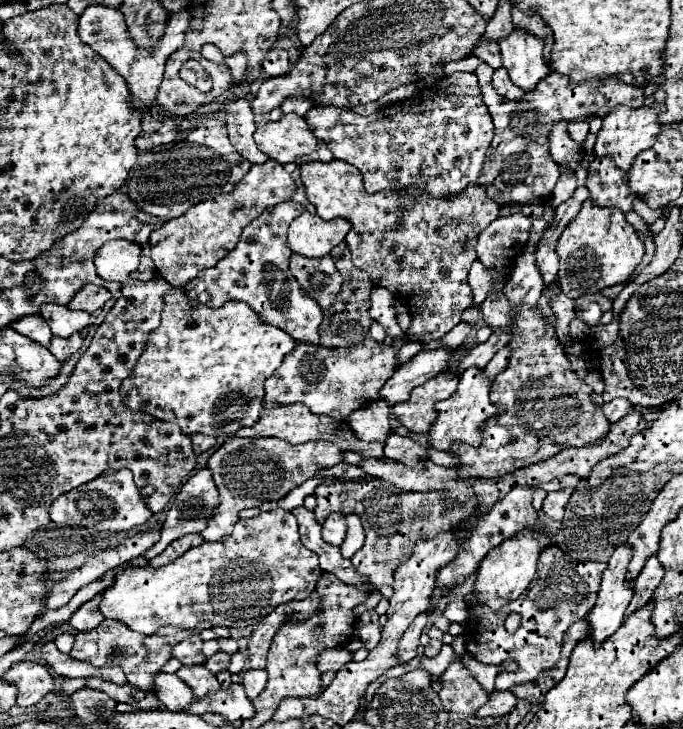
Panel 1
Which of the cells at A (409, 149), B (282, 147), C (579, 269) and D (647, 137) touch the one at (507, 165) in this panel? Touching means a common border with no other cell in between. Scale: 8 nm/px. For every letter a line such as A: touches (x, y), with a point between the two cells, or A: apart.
A: touches (491, 119)
B: apart
C: apart
D: touches (623, 105)

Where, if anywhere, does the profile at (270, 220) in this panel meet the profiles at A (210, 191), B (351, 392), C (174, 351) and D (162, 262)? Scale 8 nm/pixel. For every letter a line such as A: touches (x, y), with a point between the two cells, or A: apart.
A: apart
B: touches (309, 343)
C: touches (247, 305)
D: touches (238, 241)

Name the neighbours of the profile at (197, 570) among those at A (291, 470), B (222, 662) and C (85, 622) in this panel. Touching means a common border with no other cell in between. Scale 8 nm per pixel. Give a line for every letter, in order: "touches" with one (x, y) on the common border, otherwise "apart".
A: touches (224, 535)
B: apart
C: touches (97, 606)

